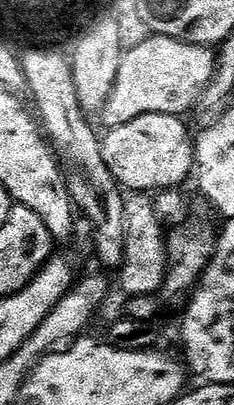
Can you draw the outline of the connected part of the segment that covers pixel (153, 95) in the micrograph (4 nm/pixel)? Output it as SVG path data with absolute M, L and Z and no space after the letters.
M152 35L141 41L137 47L123 52L116 84L108 102L102 108L105 128L126 125L134 117L150 113L183 116L184 111L199 104L208 82L216 72L217 52L211 47L197 43L183 43L181 39L171 39Z

